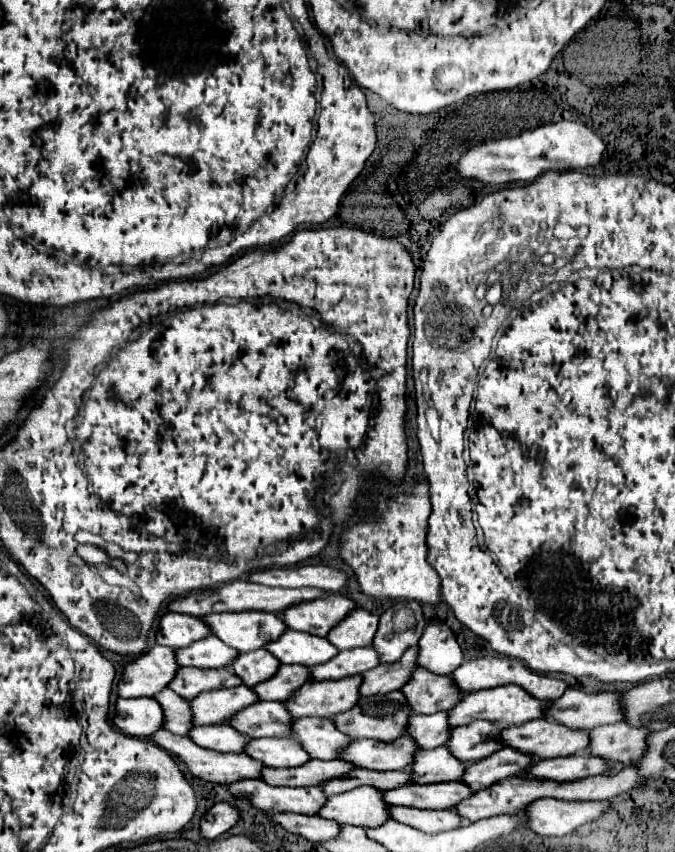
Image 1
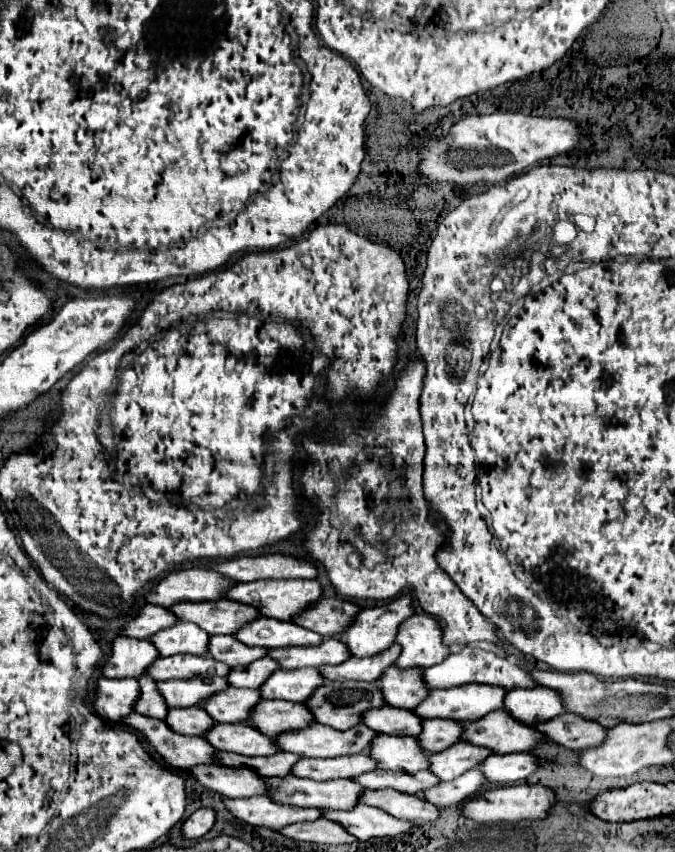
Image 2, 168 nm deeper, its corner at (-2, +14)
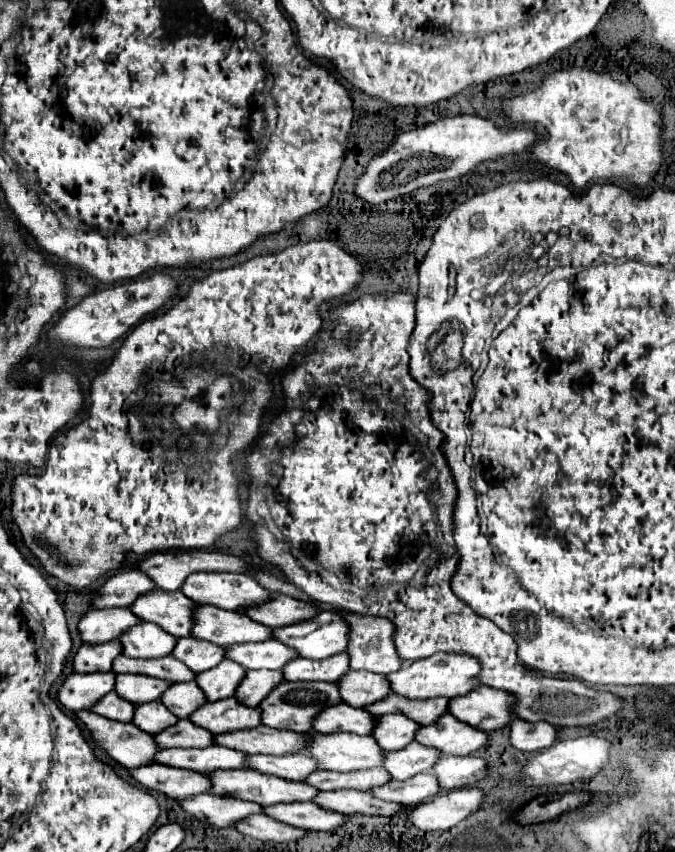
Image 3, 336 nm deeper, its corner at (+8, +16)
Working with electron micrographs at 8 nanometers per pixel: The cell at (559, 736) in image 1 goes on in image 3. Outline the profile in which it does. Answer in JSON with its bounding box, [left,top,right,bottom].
[416,714,490,756]

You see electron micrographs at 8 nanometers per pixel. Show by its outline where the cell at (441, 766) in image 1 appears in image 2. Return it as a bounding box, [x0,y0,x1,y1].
[370,734,428,772]

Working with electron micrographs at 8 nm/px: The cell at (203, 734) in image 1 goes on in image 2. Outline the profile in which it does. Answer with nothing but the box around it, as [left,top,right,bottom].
[164,706,212,736]

